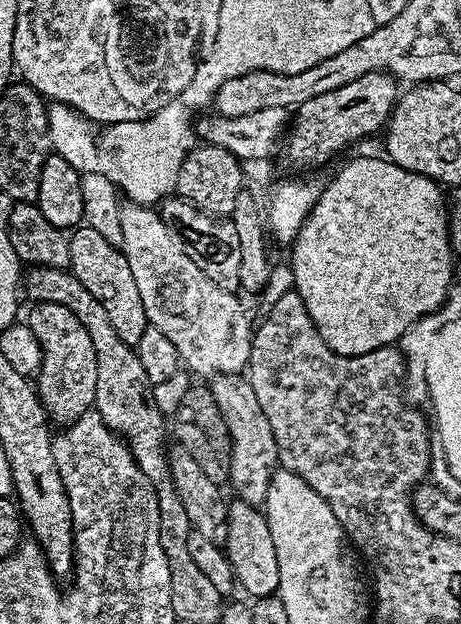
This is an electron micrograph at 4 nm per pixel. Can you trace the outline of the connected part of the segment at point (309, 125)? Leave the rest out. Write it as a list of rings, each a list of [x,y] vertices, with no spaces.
[[[367,73],[362,75],[362,79],[354,79],[354,83],[346,83],[346,87],[338,87],[334,91],[326,91],[326,95],[314,95],[314,99],[306,99],[306,103],[295,106],[294,112],[290,117],[290,124],[286,130],[286,145],[288,141],[288,161],[292,165],[297,165],[300,169],[312,169],[315,165],[324,165],[331,157],[336,157],[343,151],[347,145],[352,145],[355,141],[360,141],[363,137],[368,137],[371,133],[377,133],[385,126],[388,120],[388,114],[392,112],[392,108],[396,105],[398,96],[397,78],[393,77],[391,73]]]

